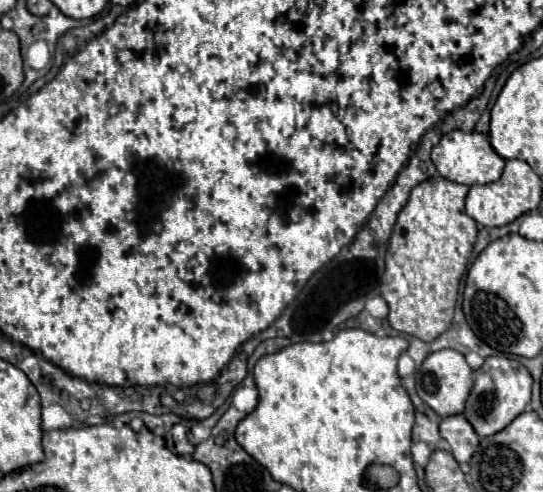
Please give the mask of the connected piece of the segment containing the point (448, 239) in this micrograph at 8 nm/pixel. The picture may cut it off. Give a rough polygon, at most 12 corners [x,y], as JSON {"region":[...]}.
{"region":[[419,183],[401,209],[381,295],[399,333],[453,321],[477,239],[469,187]]}

